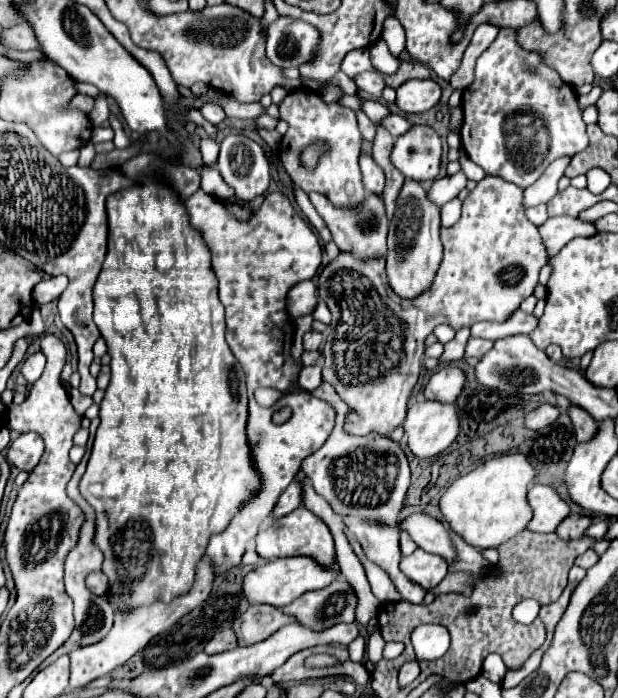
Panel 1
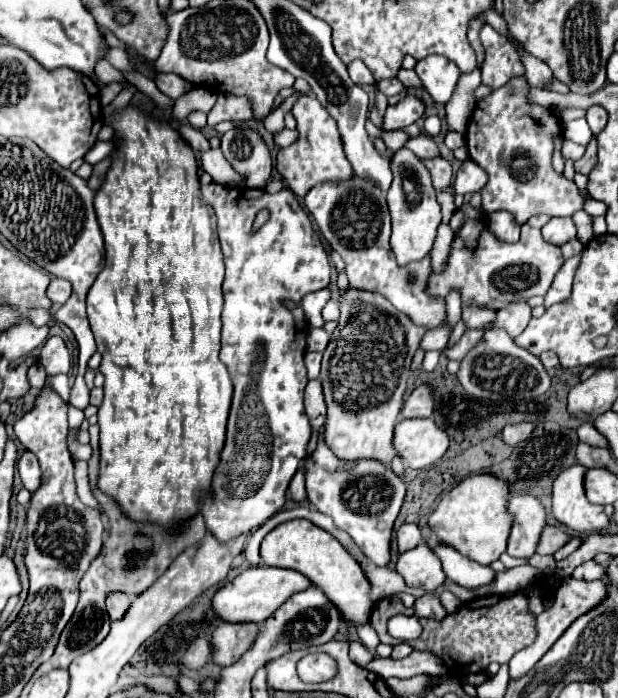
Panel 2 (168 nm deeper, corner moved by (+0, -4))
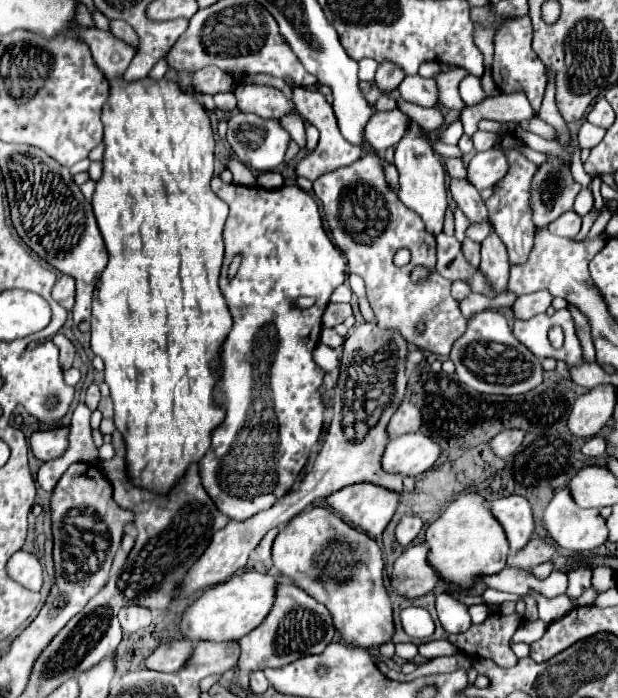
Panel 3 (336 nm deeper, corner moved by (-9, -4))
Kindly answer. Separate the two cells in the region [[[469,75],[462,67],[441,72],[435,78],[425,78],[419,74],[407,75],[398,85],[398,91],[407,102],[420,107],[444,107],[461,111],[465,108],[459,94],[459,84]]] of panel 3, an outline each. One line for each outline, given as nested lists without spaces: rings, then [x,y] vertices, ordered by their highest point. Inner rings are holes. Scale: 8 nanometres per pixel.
[[[462,67],[441,72],[435,75],[436,83],[439,89],[439,105],[444,108],[452,108],[461,111],[465,108],[459,94],[459,84],[462,79],[469,75],[468,70]]]
[[[419,74],[407,75],[398,85],[398,91],[407,102],[420,107],[439,107],[439,89],[435,78],[425,78]]]

